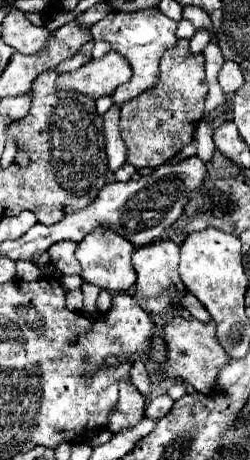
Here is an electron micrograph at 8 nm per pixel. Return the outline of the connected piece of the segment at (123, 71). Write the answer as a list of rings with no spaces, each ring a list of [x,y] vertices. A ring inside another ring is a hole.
[[[110,50],[100,60],[90,60],[74,72],[60,74],[56,86],[74,88],[76,92],[84,92],[92,100],[98,100],[100,96],[112,96],[120,84],[130,80],[130,76],[132,68],[128,60],[122,54]]]

